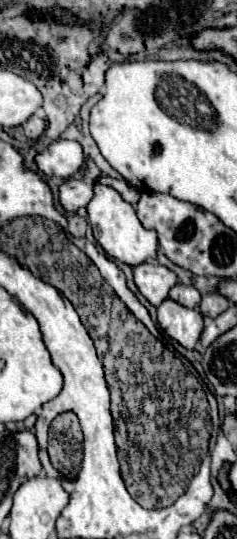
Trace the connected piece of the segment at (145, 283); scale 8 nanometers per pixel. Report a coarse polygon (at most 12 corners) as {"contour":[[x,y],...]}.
{"contour":[[161,264],[133,268],[139,292],[159,306],[179,284]]}

